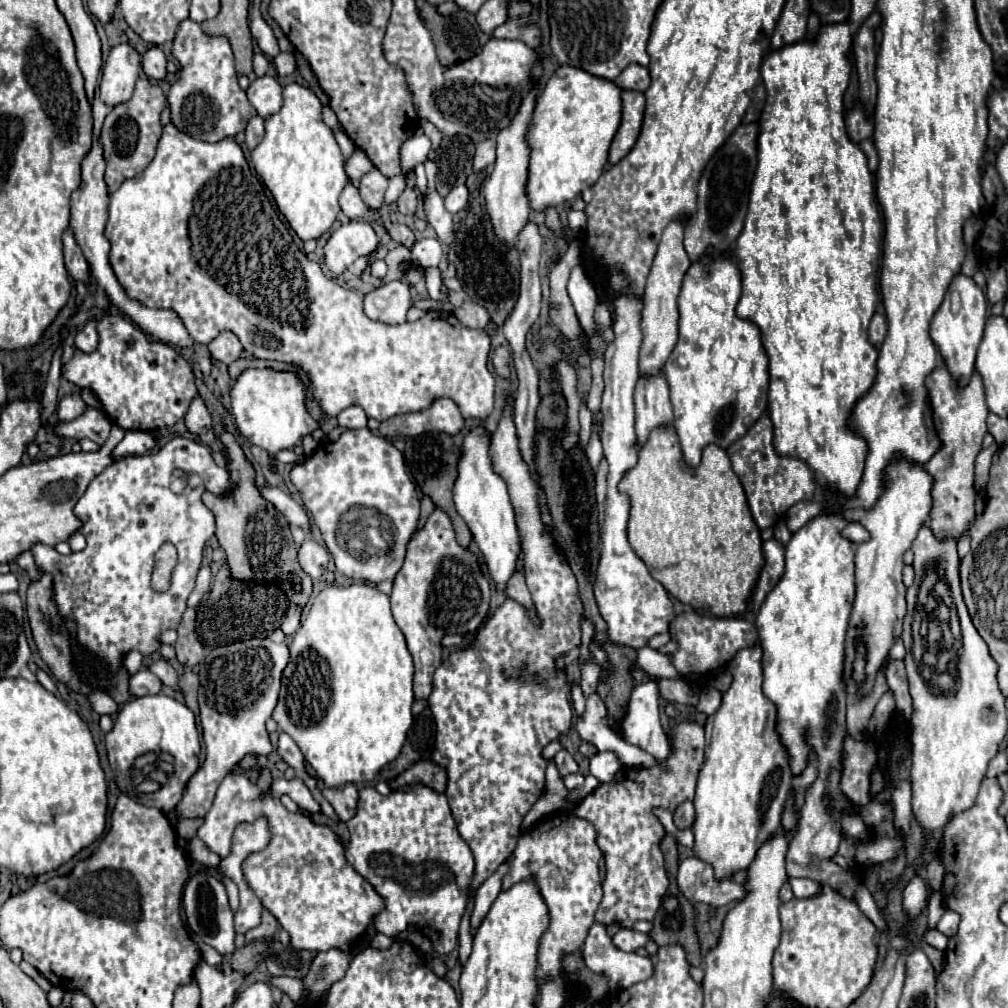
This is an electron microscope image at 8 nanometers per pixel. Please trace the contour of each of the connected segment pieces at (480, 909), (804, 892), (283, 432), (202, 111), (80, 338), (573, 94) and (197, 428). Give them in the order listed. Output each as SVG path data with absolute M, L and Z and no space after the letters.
M503 863L497 873L493 873L493 877L489 877L481 889L477 891L477 901L475 901L475 907L473 907L473 917L471 917L471 933L475 933L475 929L479 927L483 915L487 915L489 907L493 905L493 901L497 899L497 895L501 893L501 877L505 875L505 869L509 869L507 863Z
M789 877L787 879L795 897L815 897L821 893L821 885L817 881L811 881L811 879L795 879L795 877Z
M247 369L231 389L231 405L235 425L243 437L269 453L275 461L277 453L291 449L317 429L317 421L305 409L305 385L297 373L277 373L273 369Z
M187 19L181 23L181 29L173 41L173 55L181 63L181 75L167 97L171 107L171 123L193 139L209 143L241 133L257 111L251 107L245 91L237 83L235 59L229 41L225 37L205 35L199 23Z
M89 321L75 337L75 347L89 353L97 347L97 321Z
M561 65L551 75L537 99L525 135L531 147L525 193L533 211L573 201L601 177L607 163L605 153L609 153L609 141L617 133L617 117L621 117L621 101L617 97L621 97L621 91L613 89L613 81L589 77L583 69Z
M197 395L185 415L185 425L193 435L201 435L211 429L211 415L203 403L201 395Z

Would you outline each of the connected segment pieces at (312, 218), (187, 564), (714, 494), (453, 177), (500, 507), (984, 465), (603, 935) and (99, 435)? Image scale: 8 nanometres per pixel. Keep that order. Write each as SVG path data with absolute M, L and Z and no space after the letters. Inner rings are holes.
M291 83L283 89L283 107L277 115L265 119L265 137L251 151L251 164L260 176L263 184L273 195L277 209L285 215L291 229L297 233L301 241L319 239L323 233L331 229L339 215L339 195L347 185L349 177L343 169L343 155L333 137L333 131L321 119L321 101L313 91L303 85Z
M175 437L167 445L163 445L157 453L129 455L129 457L113 461L101 475L97 475L91 481L81 501L77 501L77 509L75 509L75 513L85 521L81 531L87 539L87 547L83 551L71 553L65 557L45 545L33 547L33 557L37 565L43 571L53 573L53 581L55 581L53 591L55 591L55 603L59 607L59 613L65 619L77 621L79 643L85 645L89 651L97 653L103 661L107 661L111 673L117 671L117 667L123 663L125 655L131 649L137 649L147 657L155 649L161 647L157 643L157 637L163 631L177 629L181 615L187 607L187 597L195 587L195 573L199 571L199 565L201 565L203 547L211 539L211 533L213 533L213 515L201 501L201 495L207 489L217 495L227 493L229 491L227 469L219 467L213 461L207 445L191 441L191 439ZM177 471L187 471L187 473L197 473L201 477L207 477L207 487L199 485L195 489L187 489L175 495L169 489L169 485ZM163 543L175 545L179 561L171 575L171 591L157 593L151 589L151 573L153 573L155 553Z
M669 429L669 433L653 433L653 437L649 437L649 445L639 449L639 463L633 473L621 481L621 489L625 489L631 497L627 527L629 543L645 561L653 579L665 585L665 589L681 603L691 605L693 609L709 611L715 617L747 613L747 603L765 565L763 541L749 511L741 481L733 473L731 461L721 447L709 445L703 451L701 465L689 467L683 461L675 429Z
M463 135L443 137L441 145L435 151L437 179L435 187L441 197L445 197L455 185L463 185L471 173L475 155L475 143L467 141Z
M473 429L465 437L463 443L463 455L459 465L459 477L455 481L453 499L457 513L467 523L483 559L487 573L491 581L495 583L497 591L505 591L511 575L517 571L517 557L521 549L517 525L515 525L515 513L509 503L509 493L505 481L493 473L491 469L491 457L489 457L489 437L485 435L485 429Z
M997 445L989 447L989 449L983 449L977 459L975 459L975 489L979 495L985 495L985 485L987 485L987 479L989 479L989 467L991 467L991 457L995 453Z
M597 921L591 925L587 941L583 945L583 959L593 973L607 977L609 989L613 993L653 975L653 963L649 957L617 949L605 931L605 925Z
M87 407L83 411L81 417L73 419L73 421L57 421L55 423L55 433L67 439L91 439L99 445L103 445L107 441L107 417L95 409L95 407Z

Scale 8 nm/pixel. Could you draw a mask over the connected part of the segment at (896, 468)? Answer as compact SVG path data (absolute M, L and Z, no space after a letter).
M899 457L899 459L893 459L885 467L883 491L871 509L857 507L842 511L842 515L847 521L861 523L871 535L871 539L861 543L859 549L855 551L857 597L853 603L851 625L849 625L849 633L847 633L847 661L845 661L845 681L847 681L847 691L851 695L857 693L857 687L851 681L855 639L861 635L857 625L865 625L863 637L865 637L865 643L869 649L867 651L867 667L865 667L867 681L863 685L867 691L873 689L873 681L875 681L875 675L877 675L883 659L887 657L895 639L901 635L903 617L905 617L905 585L901 581L903 553L915 541L919 527L929 519L929 511L933 505L931 487L933 487L933 477L925 471L923 465L917 465L913 461Z

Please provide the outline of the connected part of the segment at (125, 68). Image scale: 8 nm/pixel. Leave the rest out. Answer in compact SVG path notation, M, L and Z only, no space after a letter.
M129 43L113 47L103 65L103 77L99 83L101 101L109 107L129 101L139 77L139 69L141 57Z

